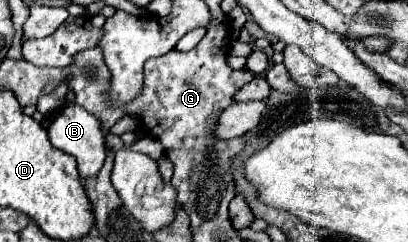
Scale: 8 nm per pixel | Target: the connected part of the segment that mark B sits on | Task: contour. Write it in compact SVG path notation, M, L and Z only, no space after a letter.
M65 98L59 100L57 116L49 124L47 134L49 134L49 140L55 148L75 156L81 178L89 178L93 174L99 174L99 170L103 166L103 160L105 160L105 154L107 154L105 142L103 142L103 132L101 132L101 122L93 114L85 112L83 106L79 106L75 102L67 102Z

